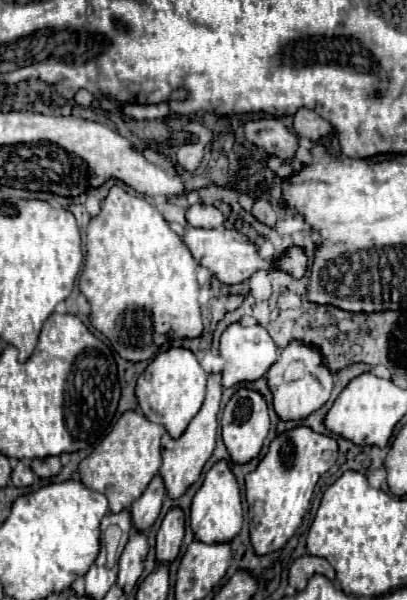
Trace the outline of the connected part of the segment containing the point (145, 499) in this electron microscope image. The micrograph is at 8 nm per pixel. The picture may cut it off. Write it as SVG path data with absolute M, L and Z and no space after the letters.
M158 473L150 481L146 491L140 495L140 499L136 499L136 503L132 503L132 507L130 507L132 521L134 521L138 531L146 531L158 519L164 495L166 495L164 481L162 481L162 475Z

